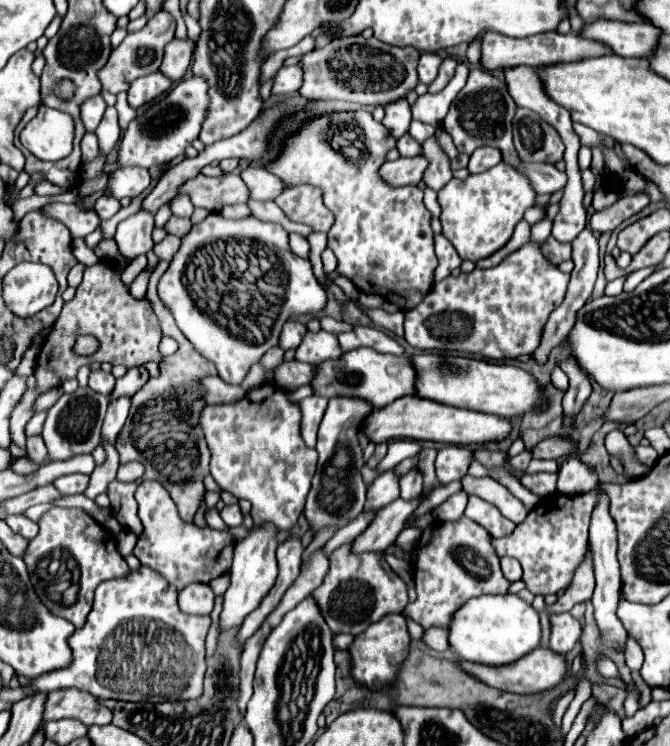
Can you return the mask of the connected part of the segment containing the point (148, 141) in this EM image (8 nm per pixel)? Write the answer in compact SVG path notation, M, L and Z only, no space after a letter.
M191 76L187 80L181 80L165 98L157 100L155 104L143 106L121 138L121 146L117 150L119 166L151 168L183 154L185 148L191 146L193 140L197 140L203 120L207 118L209 102L211 98L207 98L207 80L203 80L201 76Z

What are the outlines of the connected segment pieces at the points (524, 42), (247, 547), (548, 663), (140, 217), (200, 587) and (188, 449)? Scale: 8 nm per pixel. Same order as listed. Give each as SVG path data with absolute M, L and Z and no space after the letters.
M487 32L483 36L483 56L481 62L487 70L495 68L507 68L507 66L553 66L553 64L567 64L567 62L579 62L585 58L597 58L597 56L607 56L613 54L613 50L597 40L581 38L575 34L559 34L559 32L545 32L537 36L527 36L527 38L509 38L497 32Z
M267 524L265 528L253 528L251 534L235 544L235 554L233 554L233 566L231 566L231 584L225 592L225 602L223 610L219 616L219 632L227 632L231 628L239 628L245 620L247 614L251 614L267 596L267 592L273 588L275 578L277 578L277 560L275 560L275 542L277 530Z
M535 648L521 660L517 660L509 666L503 666L503 668L491 668L491 666L471 664L471 662L463 662L463 668L467 672L471 672L473 676L477 676L479 680L483 680L485 684L491 684L493 688L505 688L515 694L535 694L535 692L551 690L551 688L563 684L563 680L567 678L567 672L569 672L565 656L559 656L557 652L551 652L549 648Z
M139 210L131 218L123 220L115 232L119 252L127 260L135 260L137 256L153 250L151 230L153 230L153 216L145 210Z
M187 584L179 592L179 606L187 614L211 614L215 594L209 584Z
M159 262L157 268L151 272L149 278L149 290L147 290L147 300L159 320L159 326L163 330L165 336L171 336L179 342L179 350L173 356L167 356L163 360L163 364L159 366L159 376L149 378L149 382L143 386L143 390L135 392L135 396L131 398L131 410L127 416L127 424L123 426L123 430L117 436L117 452L121 458L121 464L127 462L141 462L145 466L145 474L139 480L133 482L111 482L109 484L109 500L111 500L111 512L113 516L119 520L119 524L135 534L141 534L141 520L137 516L137 502L133 498L137 484L143 480L157 480L159 484L163 484L169 492L169 496L173 498L173 502L179 508L179 516L185 522L193 522L193 516L197 514L201 500L205 496L205 486L203 486L203 478L209 474L209 448L199 424L199 416L203 412L203 408L207 404L203 404L203 396L199 392L199 388L195 386L195 376L193 376L193 386L181 386L181 378L179 372L167 372L167 370L177 370L177 364L169 364L169 362L199 362L199 376L215 376L215 366L205 360L203 356L199 356L193 346L185 340L185 336L179 332L179 328L175 328L175 320L169 314L169 310L165 310L163 302L157 296L157 282L161 278L161 274L167 270L169 262Z

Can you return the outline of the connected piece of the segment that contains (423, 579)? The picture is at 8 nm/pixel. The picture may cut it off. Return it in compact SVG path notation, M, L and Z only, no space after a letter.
M461 518L459 522L439 522L435 526L431 544L417 556L413 578L417 586L417 600L407 604L403 614L423 628L447 628L451 614L455 614L465 600L483 594L507 594L509 588L509 582L503 578L499 568L499 556L491 546L491 536L483 526L469 518Z

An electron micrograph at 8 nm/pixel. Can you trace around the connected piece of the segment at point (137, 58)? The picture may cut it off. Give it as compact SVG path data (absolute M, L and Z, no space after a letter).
M159 12L155 14L143 30L135 32L135 34L127 34L127 38L121 42L121 46L117 46L111 52L109 62L99 70L99 78L103 84L103 90L109 90L113 94L125 92L129 90L131 82L137 80L139 76L147 76L159 70L161 60L163 60L163 48L175 38L175 20L171 14L167 12Z

